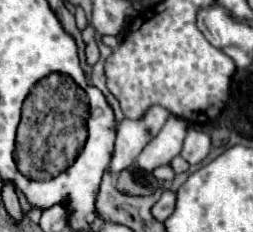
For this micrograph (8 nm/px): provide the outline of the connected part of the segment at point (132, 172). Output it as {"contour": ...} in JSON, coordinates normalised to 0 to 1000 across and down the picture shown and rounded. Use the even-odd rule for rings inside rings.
{"contour":[[[522,711],[466,754],[466,815],[506,841],[601,841],[625,815],[625,780],[601,746]]]}

